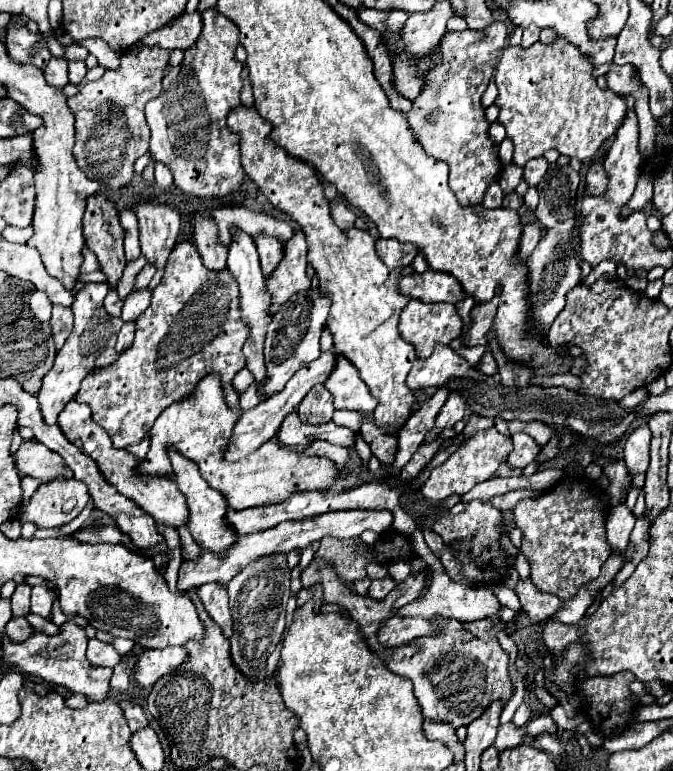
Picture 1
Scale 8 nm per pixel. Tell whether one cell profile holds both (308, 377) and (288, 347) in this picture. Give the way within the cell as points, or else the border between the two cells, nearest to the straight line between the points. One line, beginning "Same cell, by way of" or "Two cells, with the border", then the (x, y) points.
Two cells, with the border (267, 396), (279, 393), (300, 369), (312, 364), (312, 361), (315, 361), (323, 353)

